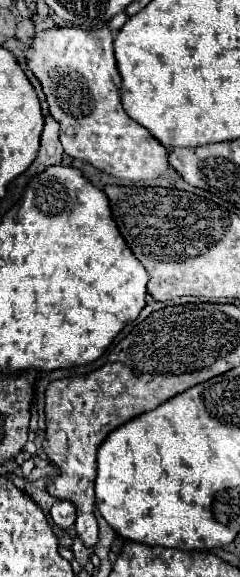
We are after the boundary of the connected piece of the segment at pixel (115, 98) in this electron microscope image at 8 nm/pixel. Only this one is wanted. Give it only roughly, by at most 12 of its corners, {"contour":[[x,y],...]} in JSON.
{"contour":[[107,27],[27,49],[65,155],[153,181],[169,151],[133,123]]}

